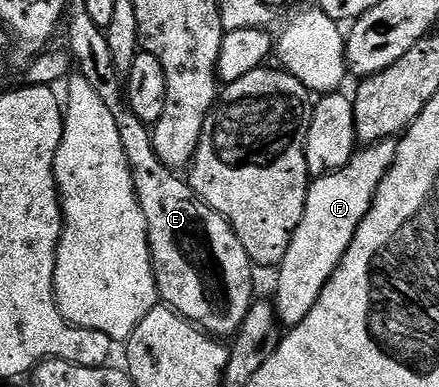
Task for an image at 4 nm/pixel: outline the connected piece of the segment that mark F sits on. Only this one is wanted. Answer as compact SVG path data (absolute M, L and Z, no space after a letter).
M396 140L377 141L374 145L358 148L339 171L316 178L310 184L303 219L299 227L295 227L291 247L287 247L287 255L283 255L276 270L275 304L277 320L282 326L303 323L311 307L315 307L323 287L327 287L331 275L335 275L343 255L347 255L347 247L351 247L351 239L355 239L359 223L363 223L367 211L371 211L379 183L383 183L387 171L393 166L396 154Z

